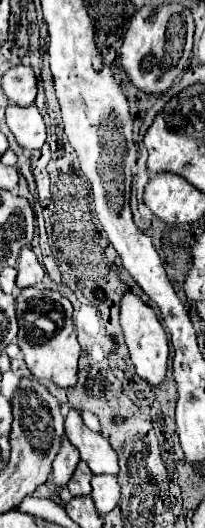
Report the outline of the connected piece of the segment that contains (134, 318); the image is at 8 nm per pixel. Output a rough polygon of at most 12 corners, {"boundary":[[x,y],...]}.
{"boundary":[[132,291],[120,325],[136,373],[152,387],[166,375],[168,339],[156,311]]}

